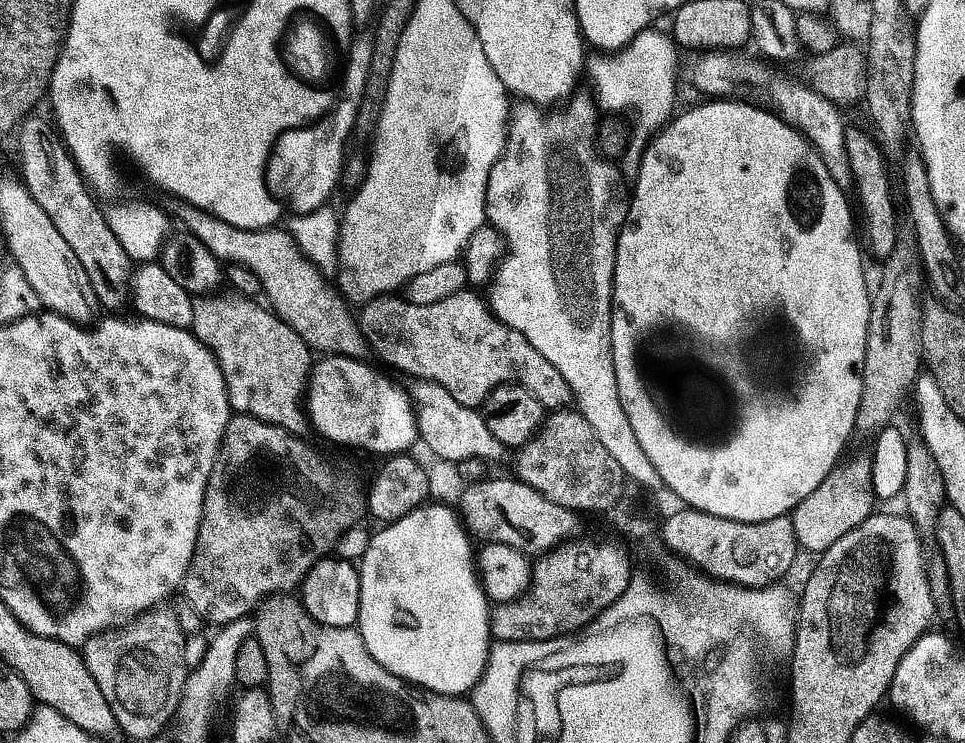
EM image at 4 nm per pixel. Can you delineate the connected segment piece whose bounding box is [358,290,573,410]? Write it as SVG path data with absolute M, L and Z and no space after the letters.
M465 290L426 306L412 305L400 294L384 295L365 305L361 312L358 324L373 353L376 351L390 367L405 372L411 378L442 386L454 399L462 402L462 406L483 409L488 395L502 384L517 384L519 388L525 388L538 398L545 410L564 410L573 403L572 390L562 374L518 330L504 325L479 291Z

